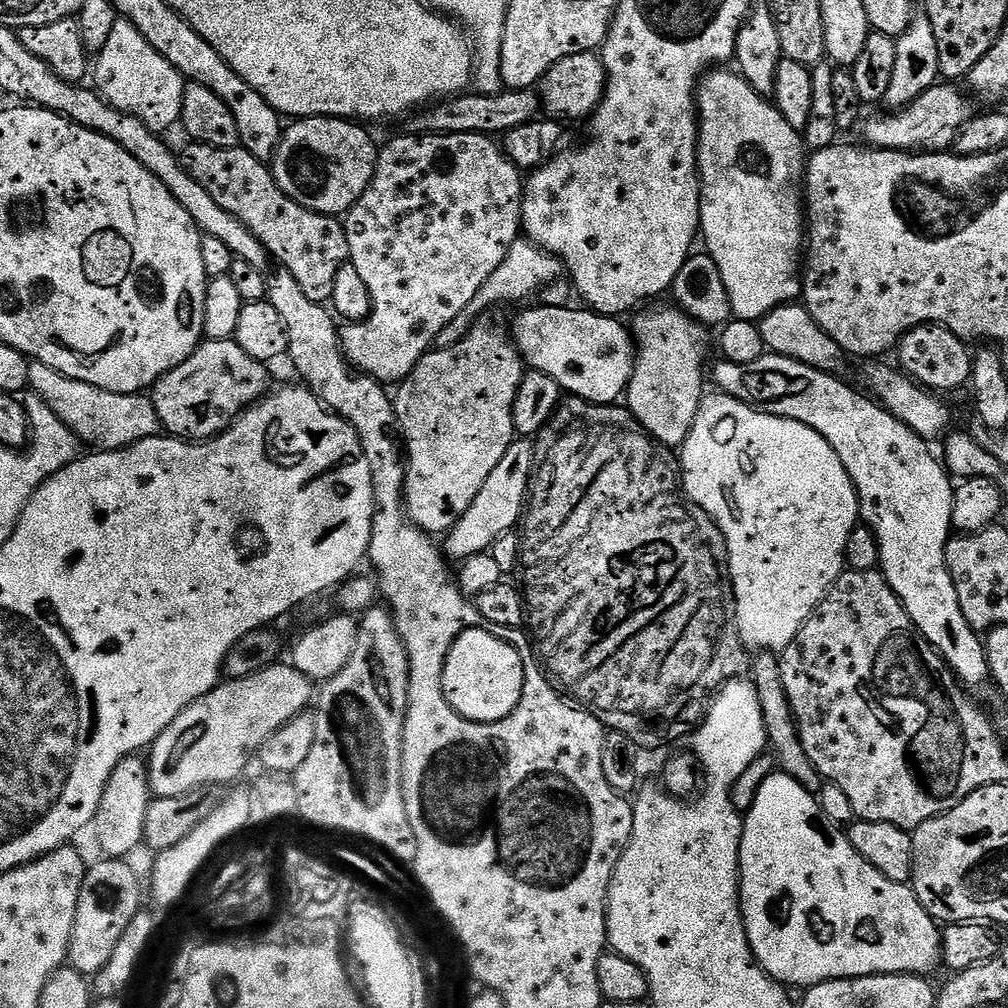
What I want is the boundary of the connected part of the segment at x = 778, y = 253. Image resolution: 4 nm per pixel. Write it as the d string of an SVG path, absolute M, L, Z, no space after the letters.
M709 70L700 77L696 90L696 111L698 113L698 127L700 138L696 142L696 163L700 177L700 226L702 244L706 247L707 255L718 266L718 274L722 274L722 282L726 286L726 294L732 303L732 316L738 320L758 322L770 310L779 304L793 303L802 292L802 245L806 240L806 208L802 203L802 185L806 180L806 145L801 133L777 110L771 99L759 96L746 82L739 71Z

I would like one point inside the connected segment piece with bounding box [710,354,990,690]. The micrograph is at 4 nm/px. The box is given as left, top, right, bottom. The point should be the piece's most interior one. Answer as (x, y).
(905, 491)

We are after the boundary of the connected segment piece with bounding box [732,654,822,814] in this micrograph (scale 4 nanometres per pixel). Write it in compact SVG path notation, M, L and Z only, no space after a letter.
M760 654L757 656L760 657L753 662L750 676L760 692L761 708L764 711L765 730L768 734L770 754L758 757L746 770L746 774L742 774L742 778L736 780L736 785L732 788L732 801L741 814L751 812L754 798L760 795L760 784L763 780L769 779L773 775L772 767L775 764L784 771L781 773L785 777L798 781L800 787L805 788L809 794L819 793L822 787L820 772L817 768L812 767L810 758L800 741L800 734L792 715L792 707L788 701L786 690L782 686L779 659L772 654Z

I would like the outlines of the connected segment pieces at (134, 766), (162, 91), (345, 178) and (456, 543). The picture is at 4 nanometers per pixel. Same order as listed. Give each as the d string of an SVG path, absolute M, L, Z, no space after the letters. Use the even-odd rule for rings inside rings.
M143 755L127 756L114 766L114 774L110 774L110 782L106 782L106 790L102 794L102 802L98 802L98 810L94 814L90 825L90 832L96 835L96 844L104 851L108 858L128 858L128 855L144 844L144 831L146 830L146 810L153 799L150 778L148 777L148 761Z
M119 18L114 22L114 30L94 60L94 76L101 96L118 110L138 118L148 129L164 134L167 128L177 127L182 114L185 78L142 34L134 22Z
M306 116L296 118L283 129L276 153L272 156L270 167L276 185L294 202L306 206L306 210L323 216L343 217L362 198L376 173L376 154L378 144L372 141L367 127L350 120L341 120L335 116Z
M524 438L513 439L506 454L502 454L502 462L494 466L494 471L490 478L486 478L482 490L478 490L478 498L474 498L470 510L466 510L466 514L462 514L462 518L443 537L443 551L451 559L453 556L456 562L463 562L474 554L489 551L499 536L513 531L521 523L530 495L528 482L532 478L533 467L533 445Z

